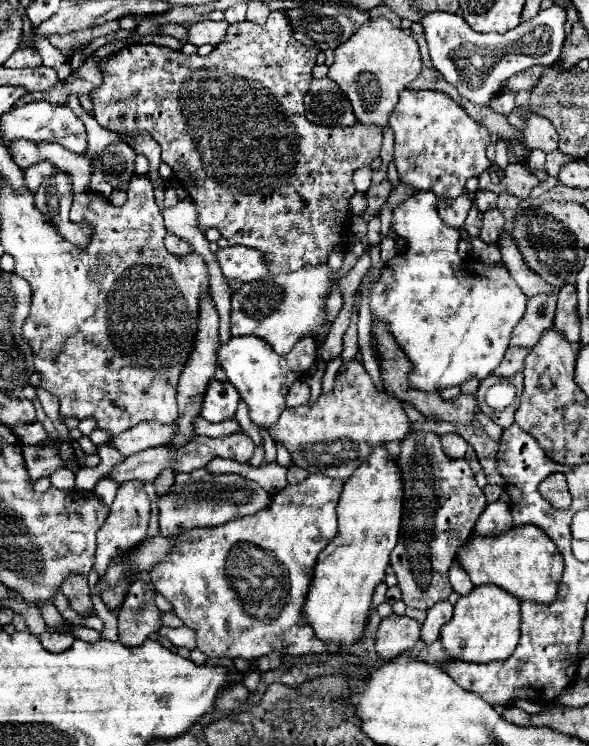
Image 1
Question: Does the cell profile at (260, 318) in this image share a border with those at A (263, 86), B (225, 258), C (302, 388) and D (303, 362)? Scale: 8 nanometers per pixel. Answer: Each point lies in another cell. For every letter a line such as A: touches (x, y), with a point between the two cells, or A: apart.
A: touches (297, 269)
B: touches (252, 281)
C: apart
D: touches (269, 343)

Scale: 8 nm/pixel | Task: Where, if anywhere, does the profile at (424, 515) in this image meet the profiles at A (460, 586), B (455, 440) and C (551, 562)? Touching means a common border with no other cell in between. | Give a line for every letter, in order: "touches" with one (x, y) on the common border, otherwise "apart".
A: touches (448, 576)
B: touches (445, 451)
C: touches (461, 547)

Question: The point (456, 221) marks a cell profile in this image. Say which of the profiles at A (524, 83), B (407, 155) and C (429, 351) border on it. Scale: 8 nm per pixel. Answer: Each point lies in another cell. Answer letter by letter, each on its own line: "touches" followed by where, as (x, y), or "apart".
A: apart
B: touches (451, 198)
C: touches (442, 219)

